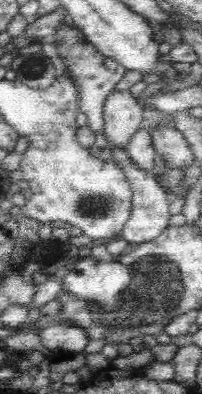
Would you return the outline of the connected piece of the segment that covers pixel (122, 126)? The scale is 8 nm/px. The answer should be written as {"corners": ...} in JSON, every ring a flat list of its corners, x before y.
{"corners":[[128,89,113,90,103,104,104,136,112,147,125,149,130,137,141,128,143,108]]}

